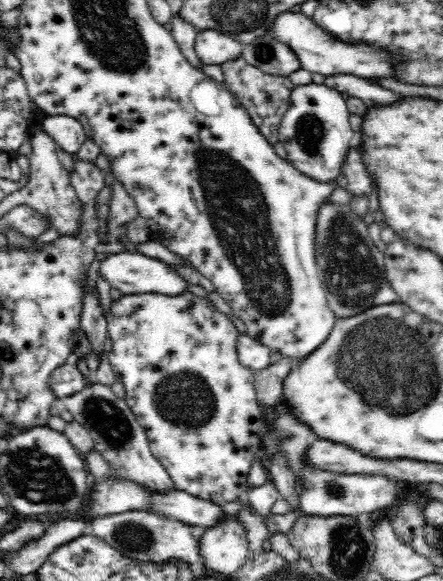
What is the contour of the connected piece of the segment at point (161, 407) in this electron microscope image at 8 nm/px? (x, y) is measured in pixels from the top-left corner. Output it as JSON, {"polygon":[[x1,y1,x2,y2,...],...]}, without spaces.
{"polygon":[[144,292,144,294,122,296,112,304,110,312,106,314,106,322,108,322,108,336,112,338,112,350,108,354,108,360,110,360,110,366,114,370,114,378,116,378,116,382,124,384,124,388,126,388,126,398,124,400,130,406,132,414,136,416,138,424,144,426,144,432,146,432,148,442,150,442,150,450,152,450,156,462,170,476,174,488,180,490,180,492,192,494,196,498,202,498,206,502,214,502,218,506,226,504,226,502,234,502,242,494,246,494,250,490,248,472,250,472,258,452,262,452,264,436,270,432,270,426,264,418,264,410,260,408,258,394,256,394,256,388,254,388,256,372,242,366,240,360,238,360,236,344,238,344,240,334,238,334,238,328,234,326,234,322,226,314,222,314,208,298,196,296,192,292,182,292,182,294,176,294,176,296,168,296,168,294,160,294,160,292]]}

